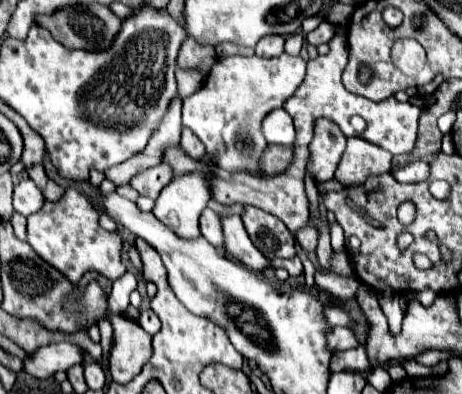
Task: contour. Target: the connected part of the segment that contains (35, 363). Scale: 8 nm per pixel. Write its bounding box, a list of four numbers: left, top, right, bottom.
[25,342,83,378]

